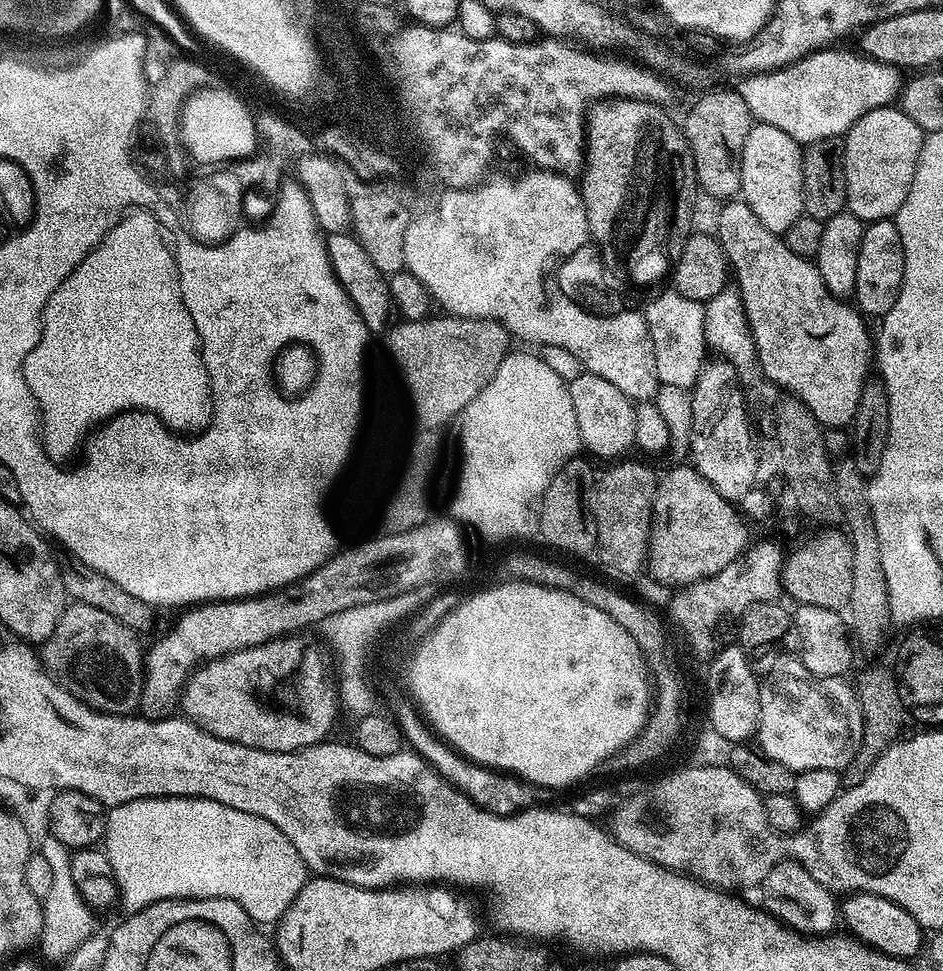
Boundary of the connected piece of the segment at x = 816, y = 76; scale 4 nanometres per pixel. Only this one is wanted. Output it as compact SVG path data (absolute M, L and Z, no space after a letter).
M820 49L778 71L743 77L736 90L755 119L777 126L802 146L839 139L863 114L891 105L902 90L901 69L853 50Z

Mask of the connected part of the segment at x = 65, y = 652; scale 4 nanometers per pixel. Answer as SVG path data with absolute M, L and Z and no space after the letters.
M72 602L65 607L62 618L58 618L54 634L43 641L41 648L44 649L39 649L38 655L48 674L92 711L104 712L107 716L131 716L141 707L140 695L146 669L146 648L140 645L140 640L136 631L122 626L118 618L110 618L110 614L94 606Z

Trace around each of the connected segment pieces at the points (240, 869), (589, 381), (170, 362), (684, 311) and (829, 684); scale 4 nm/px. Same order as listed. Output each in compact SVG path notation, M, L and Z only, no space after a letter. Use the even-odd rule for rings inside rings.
M151 796L108 808L102 851L108 856L116 879L119 907L124 907L128 914L140 912L160 900L226 898L238 902L257 925L272 926L283 918L298 890L310 879L298 850L294 850L290 838L278 826L258 814L246 814L234 810L234 806L201 796Z
M581 371L573 380L569 381L571 400L574 401L575 418L578 421L578 430L581 445L602 457L618 458L624 450L632 448L634 441L634 407L616 386L606 381L606 378L599 378L592 372Z
M132 210L121 218L115 226L110 229L105 236L100 240L100 245L90 254L86 254L86 258L82 258L80 265L74 269L69 276L62 282L62 286L58 286L58 290L54 290L54 294L50 294L47 299L43 301L44 305L44 319L40 326L40 337L34 346L34 350L30 350L30 354L26 354L24 359L24 377L26 378L26 386L30 386L30 394L36 399L36 404L40 407L40 414L42 417L42 443L44 445L44 452L51 458L56 465L67 465L67 460L75 454L76 451L81 451L82 445L89 439L90 433L99 428L106 420L111 420L112 417L120 415L122 412L149 412L154 414L160 421L173 432L177 434L199 434L212 423L214 415L214 399L212 396L212 383L208 377L208 371L204 365L204 355L200 349L200 335L196 329L196 317L192 315L190 310L186 310L186 302L182 298L182 290L180 289L180 275L176 269L176 261L170 258L170 253L162 243L162 238L166 235L164 229L161 228L159 222L151 215L151 213L143 210ZM104 336L124 336L124 340L104 340Z
M670 288L667 291L658 295L643 309L644 320L647 322L647 332L654 344L656 379L660 384L680 386L690 390L695 387L706 360L704 352L706 353L708 347L704 343L704 307L697 300L678 295L675 289Z
M784 672L781 676L763 677L760 686L759 751L774 762L788 767L793 773L806 770L834 770L843 773L847 764L858 754L859 744L863 740L863 712L857 700L857 693L851 683L847 684L847 679L839 676L801 675Z

